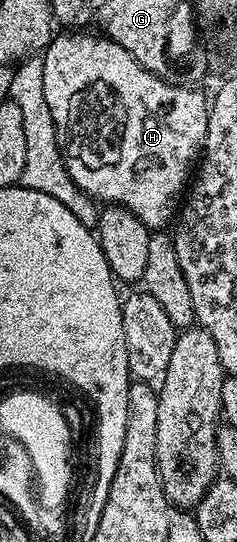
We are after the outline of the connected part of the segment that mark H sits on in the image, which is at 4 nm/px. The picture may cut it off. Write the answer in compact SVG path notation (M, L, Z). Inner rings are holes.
M93 31L61 32L43 50L41 62L47 107L51 107L63 163L71 179L94 201L121 205L149 230L164 230L165 224L178 216L183 194L204 150L210 102L197 90L200 88L185 83L173 85L148 73L119 43L104 35Z

